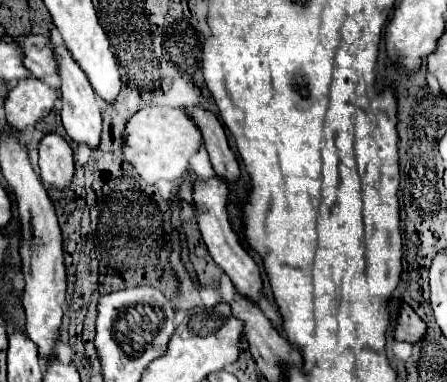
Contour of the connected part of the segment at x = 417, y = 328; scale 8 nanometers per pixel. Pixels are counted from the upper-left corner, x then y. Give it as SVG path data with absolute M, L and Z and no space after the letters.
M402 303L400 315L398 315L396 327L394 327L394 339L414 343L414 341L422 339L424 333L426 333L426 323L414 313L414 309L410 305Z

